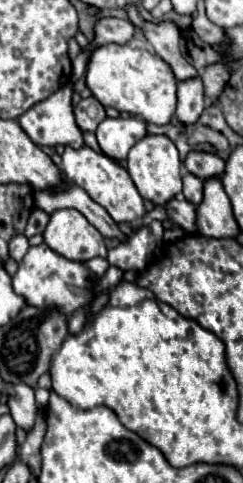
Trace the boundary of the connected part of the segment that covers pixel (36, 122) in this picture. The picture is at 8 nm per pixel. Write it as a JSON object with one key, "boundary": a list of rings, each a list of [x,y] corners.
{"boundary":[[[72,85],[58,89],[46,101],[40,101],[22,117],[20,127],[36,145],[70,145],[82,147],[82,131],[78,129],[72,113]]]}

